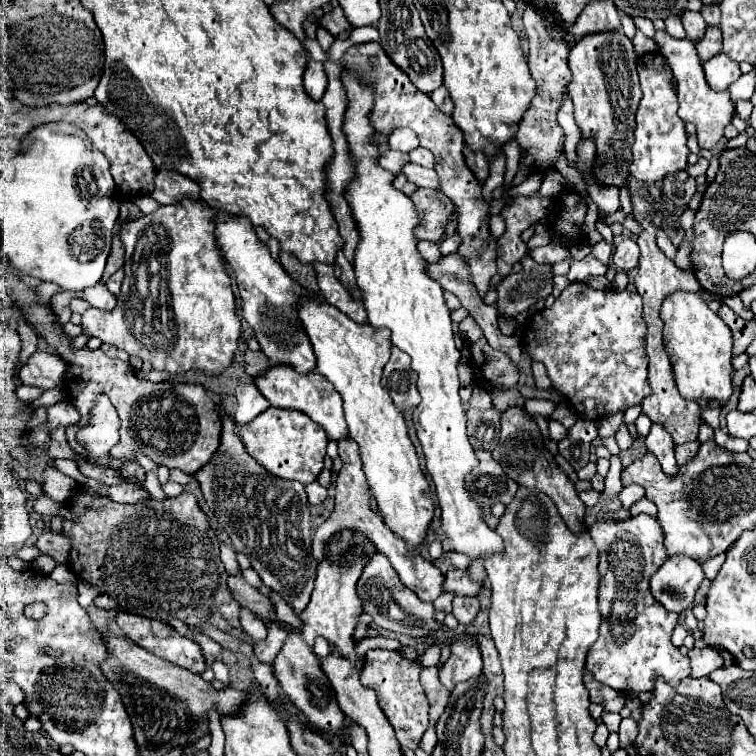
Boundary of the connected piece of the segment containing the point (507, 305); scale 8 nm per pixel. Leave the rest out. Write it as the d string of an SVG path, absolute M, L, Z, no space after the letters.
M529 255L523 257L521 265L523 271L505 277L495 287L499 293L497 309L507 317L515 317L529 309L541 297L547 299L553 291L553 265L539 265Z

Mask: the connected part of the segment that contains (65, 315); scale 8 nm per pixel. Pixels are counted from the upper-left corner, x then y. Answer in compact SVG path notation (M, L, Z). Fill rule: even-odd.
M59 291L51 297L51 307L55 311L55 315L59 315L59 321L61 323L69 323L71 319L71 309L69 309L69 301L73 297L79 297L79 293L69 293L69 291Z

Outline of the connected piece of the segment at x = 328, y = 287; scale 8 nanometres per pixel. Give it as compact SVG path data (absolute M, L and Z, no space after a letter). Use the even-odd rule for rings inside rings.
M315 263L313 269L317 273L317 285L319 285L321 295L325 297L325 301L329 305L337 307L339 311L347 313L353 321L365 323L367 321L367 315L365 315L365 307L363 307L361 299L353 299L349 295L349 291L335 277L333 267L331 265L325 265L325 263Z

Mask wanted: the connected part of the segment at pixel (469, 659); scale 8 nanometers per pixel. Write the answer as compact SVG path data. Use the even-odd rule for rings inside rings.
M457 641L451 645L451 657L439 669L439 681L453 691L455 683L481 675L481 667L483 661L477 645L473 641Z

